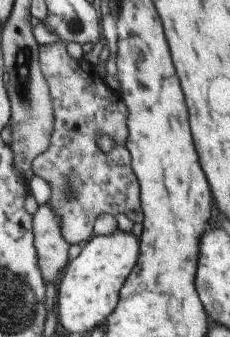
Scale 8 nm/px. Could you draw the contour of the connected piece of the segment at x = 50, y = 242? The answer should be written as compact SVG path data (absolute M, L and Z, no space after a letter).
M47 202L32 214L32 233L42 281L45 285L56 284L62 268L69 262L69 245L62 239L62 233L58 233L58 217L54 217Z

